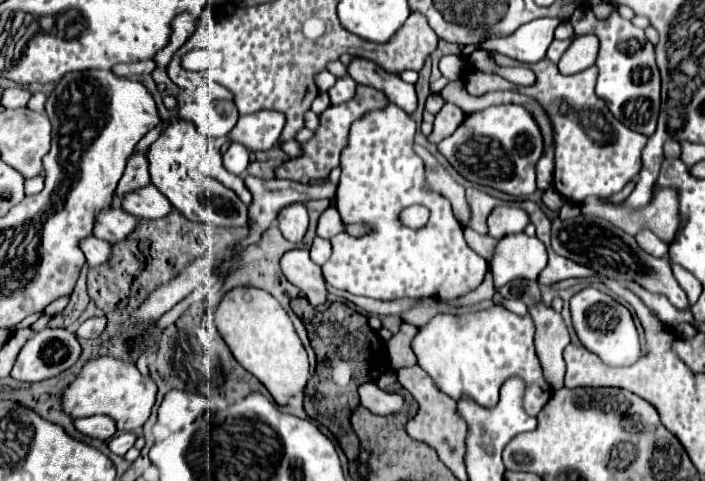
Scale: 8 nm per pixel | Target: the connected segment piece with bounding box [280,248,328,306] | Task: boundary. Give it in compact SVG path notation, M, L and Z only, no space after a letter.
M294 248L286 252L280 260L280 266L282 266L284 276L302 290L302 294L308 298L312 306L326 304L328 288L322 276L322 268L310 260L308 250Z

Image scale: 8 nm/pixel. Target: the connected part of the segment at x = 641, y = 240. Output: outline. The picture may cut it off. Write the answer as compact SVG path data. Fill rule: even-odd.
M642 230L636 234L636 242L640 244L642 250L646 252L652 252L652 256L666 256L668 252L669 245L665 242L662 242L658 236L654 236L652 232L648 230Z

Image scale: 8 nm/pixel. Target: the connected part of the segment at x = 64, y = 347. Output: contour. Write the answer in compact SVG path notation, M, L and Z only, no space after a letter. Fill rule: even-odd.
M44 328L40 332L36 332L20 350L18 360L12 368L12 376L16 380L24 380L24 382L40 382L52 376L58 376L60 372L68 370L80 356L82 348L78 344L78 338L72 330L68 328Z

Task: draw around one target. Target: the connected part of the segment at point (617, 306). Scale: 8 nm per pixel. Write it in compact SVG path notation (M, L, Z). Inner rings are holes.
M588 286L572 296L570 310L572 310L574 330L580 338L580 342L590 352L598 354L602 358L602 362L606 362L608 366L632 366L640 360L642 348L640 348L638 330L634 326L634 318L630 314L630 310L626 306L616 302L612 296Z

